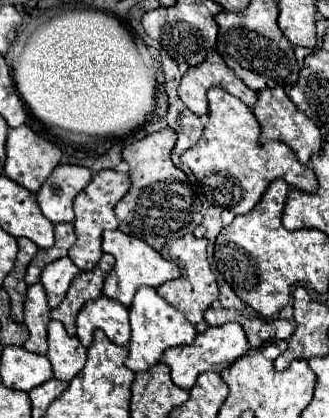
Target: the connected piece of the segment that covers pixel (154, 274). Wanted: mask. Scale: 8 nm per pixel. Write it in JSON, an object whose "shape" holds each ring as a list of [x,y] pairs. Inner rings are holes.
{"shape":[[[107,230],[107,232],[103,232],[103,252],[111,254],[115,258],[115,266],[113,266],[113,270],[109,272],[109,276],[107,276],[105,284],[103,284],[103,296],[119,300],[127,308],[131,306],[133,296],[135,296],[139,286],[157,288],[163,282],[175,280],[181,274],[181,270],[173,262],[165,260],[147,242],[143,242],[143,240],[135,238],[135,236],[127,236],[121,230]]]}

